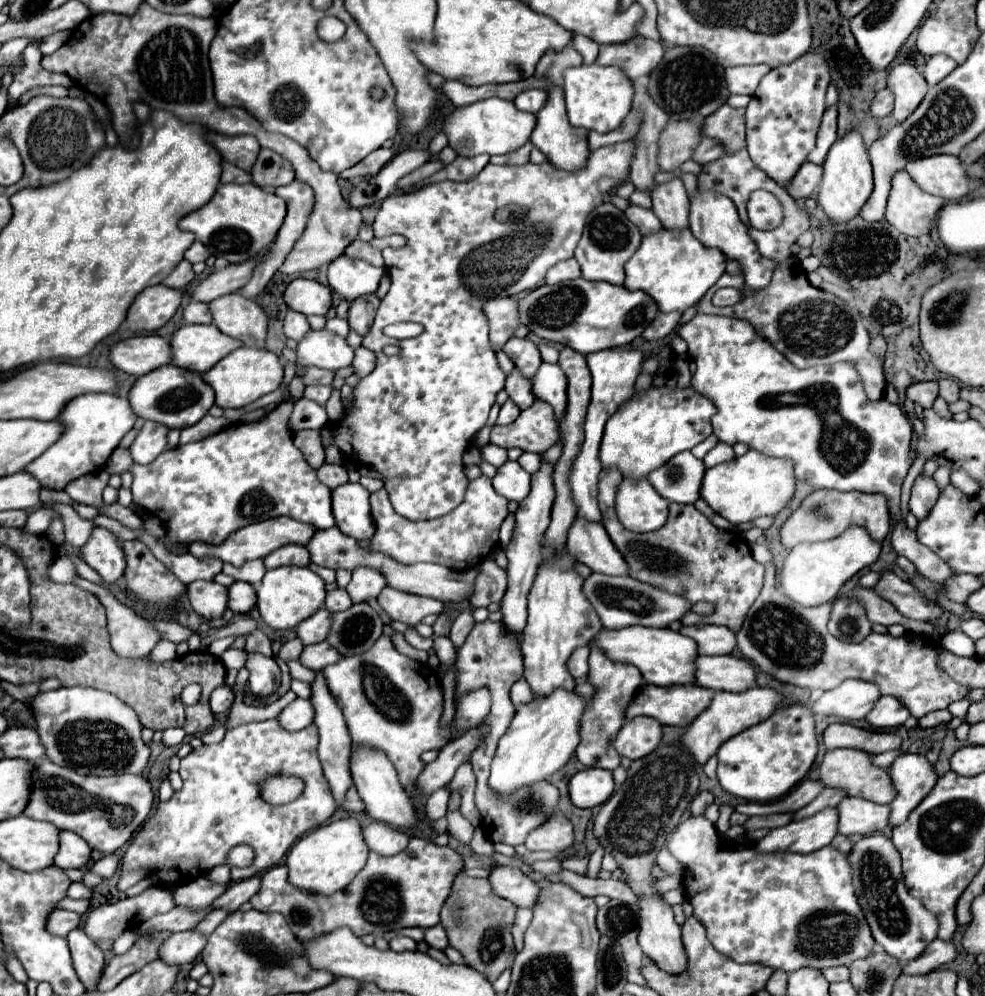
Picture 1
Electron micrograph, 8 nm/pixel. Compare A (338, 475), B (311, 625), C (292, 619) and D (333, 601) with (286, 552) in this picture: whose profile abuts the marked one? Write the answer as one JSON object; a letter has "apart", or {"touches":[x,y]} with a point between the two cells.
{"A":"apart","B":"apart","C":{"touches":[287,565]},"D":"apart"}

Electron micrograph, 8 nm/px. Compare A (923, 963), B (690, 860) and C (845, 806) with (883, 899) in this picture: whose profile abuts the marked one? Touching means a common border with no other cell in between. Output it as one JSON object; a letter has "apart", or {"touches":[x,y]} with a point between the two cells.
{"A":{"touches":[922,952]},"B":{"touches":[858,902]},"C":{"touches":[871,834]}}

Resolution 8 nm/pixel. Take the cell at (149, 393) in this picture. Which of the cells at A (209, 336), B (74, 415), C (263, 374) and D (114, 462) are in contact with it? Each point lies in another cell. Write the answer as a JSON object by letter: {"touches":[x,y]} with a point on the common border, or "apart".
{"A":{"touches":[186,367]},"B":{"touches":[131,407]},"C":{"touches":[211,386]},"D":"apart"}

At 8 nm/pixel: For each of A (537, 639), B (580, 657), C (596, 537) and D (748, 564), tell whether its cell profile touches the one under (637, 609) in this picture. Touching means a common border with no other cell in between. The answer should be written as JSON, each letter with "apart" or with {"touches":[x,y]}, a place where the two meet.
{"A":{"touches":[590,604]},"B":"apart","C":{"touches":[608,574]},"D":{"touches":[660,588]}}

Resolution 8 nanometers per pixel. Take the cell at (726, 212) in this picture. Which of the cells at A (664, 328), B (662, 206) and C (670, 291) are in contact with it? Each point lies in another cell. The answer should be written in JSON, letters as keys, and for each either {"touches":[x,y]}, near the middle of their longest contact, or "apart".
{"A":"apart","B":{"touches":[688,212]},"C":{"touches":[706,246]}}

